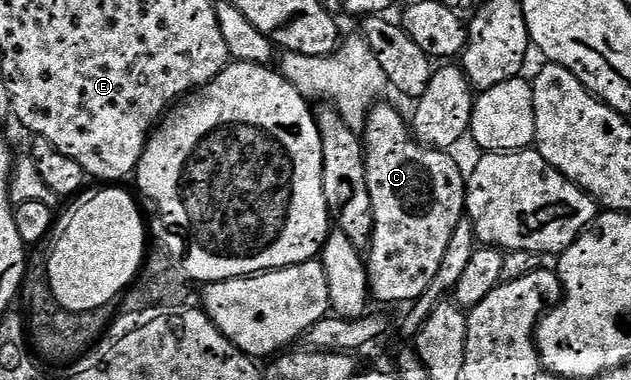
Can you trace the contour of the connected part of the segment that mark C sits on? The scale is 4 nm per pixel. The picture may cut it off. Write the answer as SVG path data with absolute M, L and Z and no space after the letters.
M385 101L375 106L364 131L366 149L366 172L368 173L368 193L372 197L374 233L368 248L368 270L370 273L370 293L382 303L413 304L415 299L432 285L440 261L448 249L452 229L464 217L466 209L466 180L464 171L458 168L453 154L436 147L419 143L412 134L411 124L394 107Z

